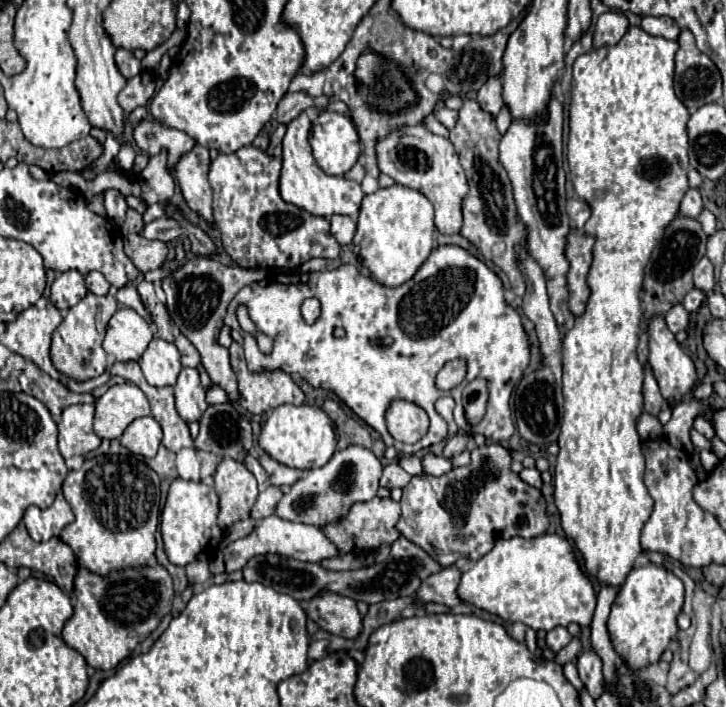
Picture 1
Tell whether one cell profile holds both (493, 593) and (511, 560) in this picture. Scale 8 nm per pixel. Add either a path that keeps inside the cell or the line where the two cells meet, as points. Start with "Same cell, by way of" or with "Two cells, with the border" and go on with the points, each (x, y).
Same cell, by way of (499, 577)

